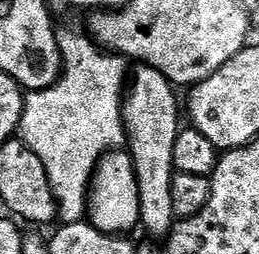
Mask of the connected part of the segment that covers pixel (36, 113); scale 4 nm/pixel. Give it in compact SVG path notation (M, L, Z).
M82 38L75 39L73 46L64 47L61 77L53 85L34 89L26 97L19 127L25 145L43 160L43 168L47 168L47 180L57 198L57 217L62 223L80 222L86 217L93 174L101 165L101 158L122 149L127 142L123 113L123 91L127 86L126 59L122 55L106 52L92 41Z

